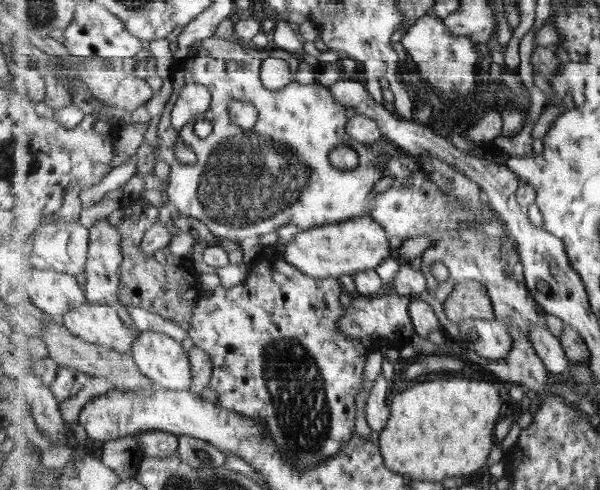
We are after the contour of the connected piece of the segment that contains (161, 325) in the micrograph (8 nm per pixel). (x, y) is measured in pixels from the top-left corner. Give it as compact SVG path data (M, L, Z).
M133 305L124 306L124 308L136 325L136 328L140 331L146 331L146 329L150 329L150 331L162 331L162 333L172 336L180 343L184 339L190 338L188 330L182 329L177 323L160 316L154 311L151 312L150 310L134 307Z

